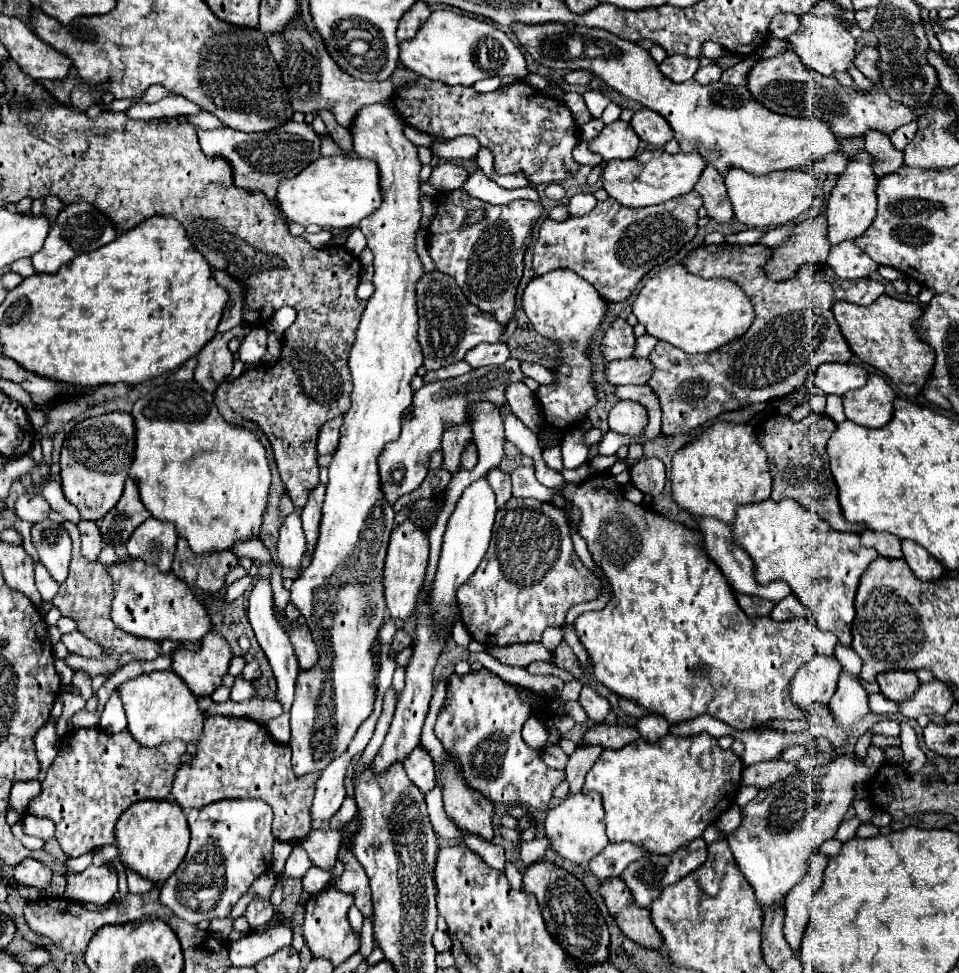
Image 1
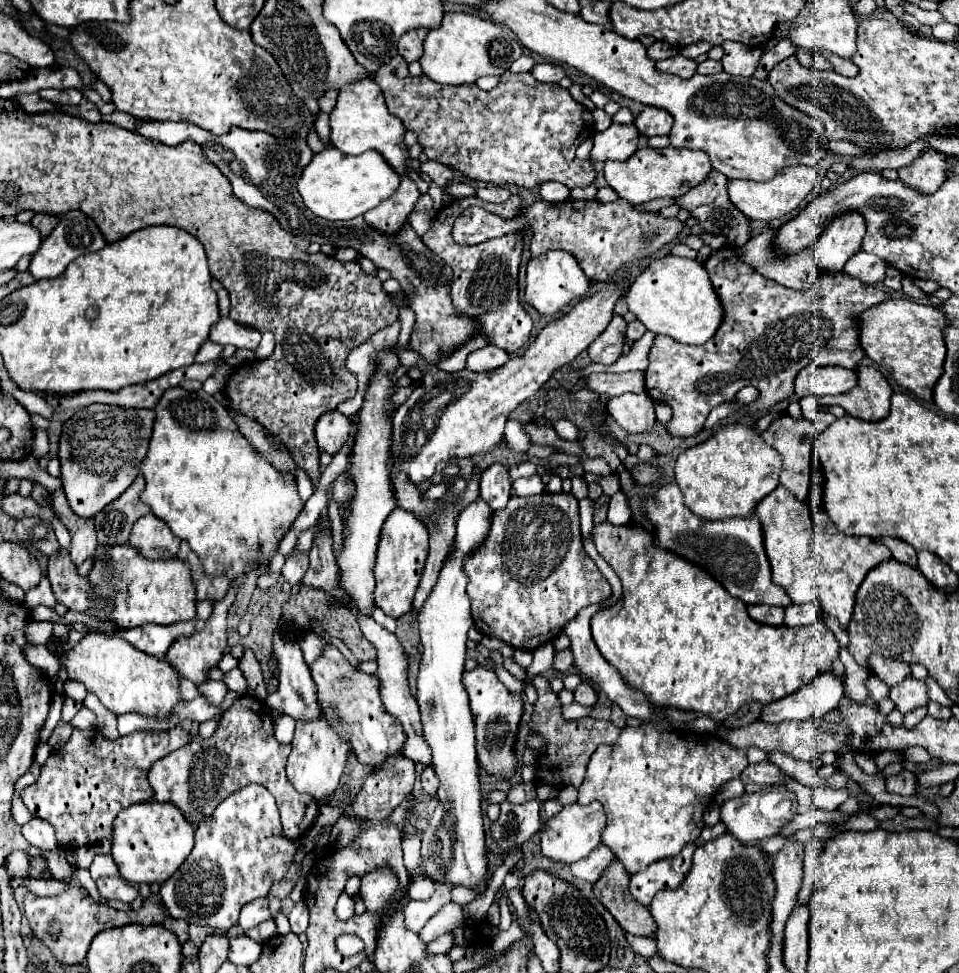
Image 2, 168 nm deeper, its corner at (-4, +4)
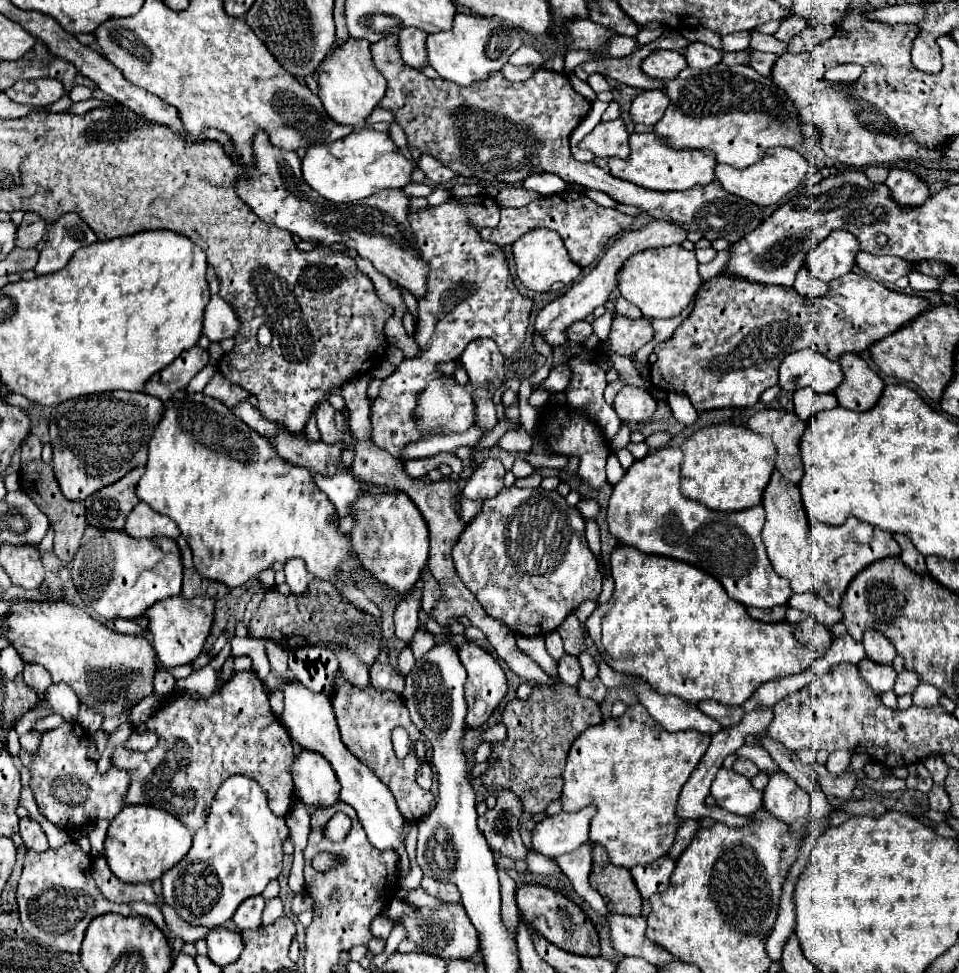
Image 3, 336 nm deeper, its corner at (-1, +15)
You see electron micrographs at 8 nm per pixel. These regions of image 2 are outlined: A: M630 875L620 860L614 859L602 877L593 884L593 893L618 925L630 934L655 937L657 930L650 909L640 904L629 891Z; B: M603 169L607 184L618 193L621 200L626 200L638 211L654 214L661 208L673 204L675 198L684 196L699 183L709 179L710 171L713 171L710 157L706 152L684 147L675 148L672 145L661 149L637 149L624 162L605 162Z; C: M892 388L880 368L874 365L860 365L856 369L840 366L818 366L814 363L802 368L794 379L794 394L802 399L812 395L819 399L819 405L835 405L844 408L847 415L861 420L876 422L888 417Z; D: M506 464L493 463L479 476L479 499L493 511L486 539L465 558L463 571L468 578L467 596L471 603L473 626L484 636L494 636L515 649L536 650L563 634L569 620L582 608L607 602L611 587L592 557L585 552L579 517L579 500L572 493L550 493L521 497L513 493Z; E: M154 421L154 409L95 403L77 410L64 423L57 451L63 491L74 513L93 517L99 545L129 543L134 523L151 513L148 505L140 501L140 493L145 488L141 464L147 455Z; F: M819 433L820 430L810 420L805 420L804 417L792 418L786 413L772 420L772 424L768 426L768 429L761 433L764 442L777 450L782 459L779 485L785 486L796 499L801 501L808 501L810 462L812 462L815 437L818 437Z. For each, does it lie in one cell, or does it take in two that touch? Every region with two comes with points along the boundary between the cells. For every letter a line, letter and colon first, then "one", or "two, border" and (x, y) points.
A: one
B: two, border (673, 199), (670, 197), (655, 197), (633, 206)
C: two, border (855, 369), (856, 381), (848, 391), (818, 398)
D: two, border (513, 493), (507, 499), (502, 509), (493, 511)
E: two, border (140, 475), (116, 499), (111, 500), (92, 516)
F: one

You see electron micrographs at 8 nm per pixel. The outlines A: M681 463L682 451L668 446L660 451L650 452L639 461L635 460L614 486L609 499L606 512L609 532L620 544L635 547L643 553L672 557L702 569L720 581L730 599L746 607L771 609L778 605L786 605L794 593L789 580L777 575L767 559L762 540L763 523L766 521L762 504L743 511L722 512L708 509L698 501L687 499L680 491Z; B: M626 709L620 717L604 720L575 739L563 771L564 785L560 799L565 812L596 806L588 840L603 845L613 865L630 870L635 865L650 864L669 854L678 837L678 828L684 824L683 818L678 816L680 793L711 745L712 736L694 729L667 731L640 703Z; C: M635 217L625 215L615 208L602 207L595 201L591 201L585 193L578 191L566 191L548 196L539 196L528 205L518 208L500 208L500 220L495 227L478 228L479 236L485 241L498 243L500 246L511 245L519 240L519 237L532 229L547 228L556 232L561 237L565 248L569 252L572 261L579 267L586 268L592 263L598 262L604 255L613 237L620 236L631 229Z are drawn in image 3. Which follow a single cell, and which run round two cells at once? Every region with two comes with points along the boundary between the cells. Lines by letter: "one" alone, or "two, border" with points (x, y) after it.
A: one
B: one
C: one

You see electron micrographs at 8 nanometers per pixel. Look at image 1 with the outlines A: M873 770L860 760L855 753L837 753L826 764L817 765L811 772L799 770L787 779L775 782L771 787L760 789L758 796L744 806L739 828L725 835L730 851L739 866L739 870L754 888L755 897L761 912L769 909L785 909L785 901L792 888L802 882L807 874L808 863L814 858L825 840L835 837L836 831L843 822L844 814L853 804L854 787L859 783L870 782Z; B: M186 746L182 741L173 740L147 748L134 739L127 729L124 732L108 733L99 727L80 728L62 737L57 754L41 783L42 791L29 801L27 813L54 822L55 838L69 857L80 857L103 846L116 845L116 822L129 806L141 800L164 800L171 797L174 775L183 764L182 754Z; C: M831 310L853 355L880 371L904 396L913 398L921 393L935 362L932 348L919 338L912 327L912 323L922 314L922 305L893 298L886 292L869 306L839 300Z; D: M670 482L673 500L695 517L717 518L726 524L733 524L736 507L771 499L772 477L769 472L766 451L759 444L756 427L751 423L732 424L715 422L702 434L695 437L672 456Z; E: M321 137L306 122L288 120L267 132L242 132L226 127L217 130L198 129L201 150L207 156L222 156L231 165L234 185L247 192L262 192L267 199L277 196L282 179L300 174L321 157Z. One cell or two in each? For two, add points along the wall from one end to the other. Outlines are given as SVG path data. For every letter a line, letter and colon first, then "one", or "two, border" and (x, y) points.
A: one
B: one
C: one
D: one
E: one

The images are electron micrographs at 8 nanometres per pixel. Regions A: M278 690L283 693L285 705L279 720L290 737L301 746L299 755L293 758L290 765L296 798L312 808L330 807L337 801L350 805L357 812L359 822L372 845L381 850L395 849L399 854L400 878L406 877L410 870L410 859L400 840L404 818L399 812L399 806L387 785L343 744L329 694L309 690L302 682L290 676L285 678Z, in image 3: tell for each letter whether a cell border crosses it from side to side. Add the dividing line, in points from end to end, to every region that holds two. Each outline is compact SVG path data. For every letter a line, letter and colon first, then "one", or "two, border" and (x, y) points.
A: two, border (301, 748), (314, 749), (326, 758), (339, 783), (337, 800)

